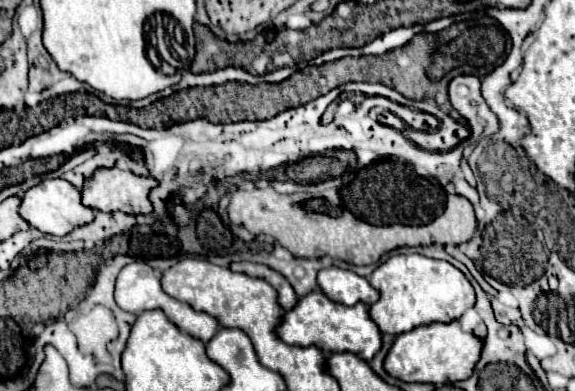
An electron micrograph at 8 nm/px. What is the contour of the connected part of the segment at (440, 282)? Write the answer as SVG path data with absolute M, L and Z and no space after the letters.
M393 255L389 257L385 263L381 263L373 273L369 283L379 291L379 301L373 303L369 307L369 315L371 319L379 325L379 329L383 333L391 333L391 335L401 335L407 333L419 325L427 325L427 323L451 323L455 319L459 319L469 307L475 305L475 289L469 283L469 279L451 263L447 261L437 261L437 259L429 259L423 255Z

